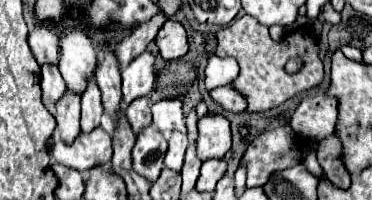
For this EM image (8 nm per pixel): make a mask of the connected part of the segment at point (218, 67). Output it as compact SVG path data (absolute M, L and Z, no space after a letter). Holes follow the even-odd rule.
M240 16L240 18L234 18L220 32L216 32L216 42L218 42L214 52L216 56L212 56L206 66L206 90L226 86L230 82L230 86L246 98L248 102L246 112L274 110L286 100L290 100L292 96L300 94L302 90L318 86L324 78L324 66L322 66L322 60L318 58L318 50L320 50L318 40L312 34L312 30L306 26L288 32L280 42L276 42L270 38L266 26L260 26L252 16ZM292 58L302 60L302 68L294 74L286 72L284 68L286 62ZM236 60L240 66L240 74L238 74Z

